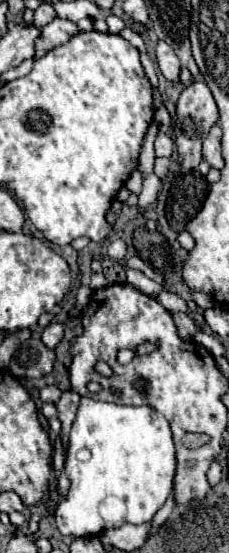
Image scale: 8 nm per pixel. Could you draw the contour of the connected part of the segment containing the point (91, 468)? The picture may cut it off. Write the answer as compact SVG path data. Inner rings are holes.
M81 397L77 417L71 427L69 449L65 453L65 475L71 481L71 485L55 511L61 535L95 537L105 529L121 527L125 523L149 523L151 517L161 509L165 499L171 495L175 465L177 457L169 423L161 413L153 411L153 407L127 407Z

